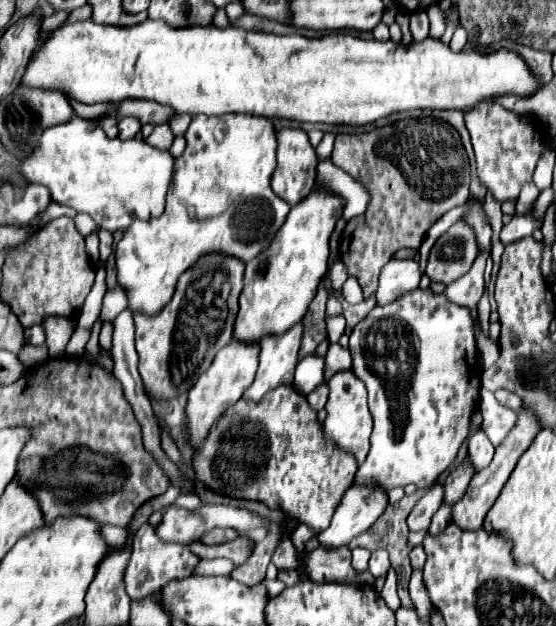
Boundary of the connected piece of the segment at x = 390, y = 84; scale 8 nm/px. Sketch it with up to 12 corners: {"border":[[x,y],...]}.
{"border":[[65,24],[83,104],[367,124],[537,88],[509,50]]}

